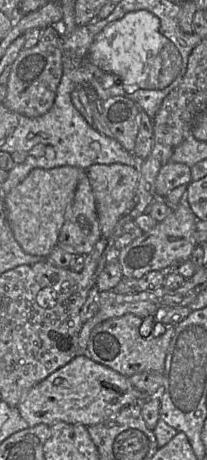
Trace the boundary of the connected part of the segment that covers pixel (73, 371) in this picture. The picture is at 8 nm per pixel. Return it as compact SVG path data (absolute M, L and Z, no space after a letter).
M78 355L32 387L17 408L29 427L39 424L52 426L58 422L91 426L114 417L125 406L134 404L142 405L148 398L150 396L140 392L131 384L129 377L95 362L88 355Z

